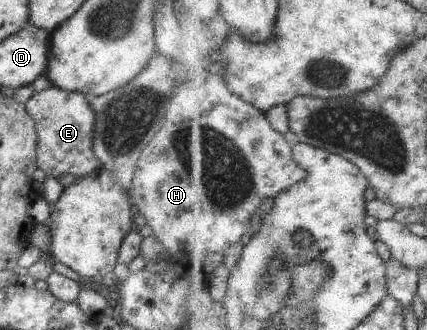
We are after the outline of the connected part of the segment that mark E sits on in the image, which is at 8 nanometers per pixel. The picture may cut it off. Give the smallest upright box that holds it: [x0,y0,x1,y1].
[24,86,102,179]

